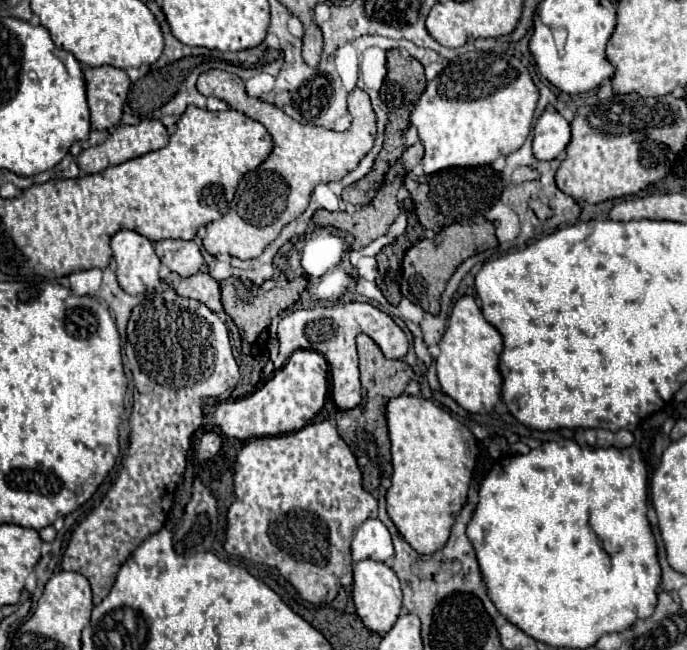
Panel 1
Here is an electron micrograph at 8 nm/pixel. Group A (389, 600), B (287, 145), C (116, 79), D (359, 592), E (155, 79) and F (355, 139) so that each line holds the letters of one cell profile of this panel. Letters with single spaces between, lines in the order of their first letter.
A D
B F
C
E

